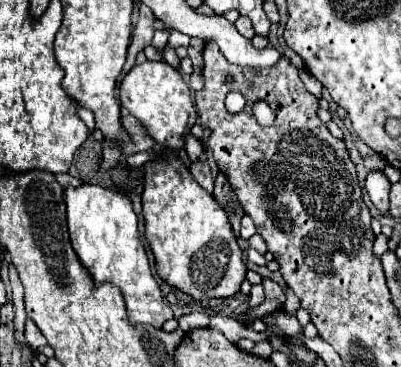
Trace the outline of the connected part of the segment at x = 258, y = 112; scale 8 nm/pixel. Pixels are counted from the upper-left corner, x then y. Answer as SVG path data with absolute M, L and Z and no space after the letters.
M262 100L256 102L256 104L252 104L252 110L254 110L254 116L258 118L260 126L272 126L274 124L274 112Z

